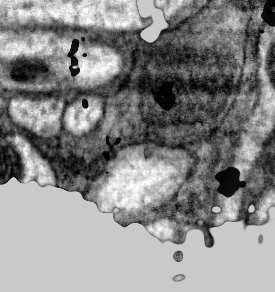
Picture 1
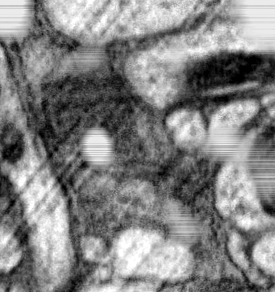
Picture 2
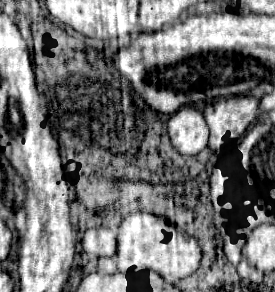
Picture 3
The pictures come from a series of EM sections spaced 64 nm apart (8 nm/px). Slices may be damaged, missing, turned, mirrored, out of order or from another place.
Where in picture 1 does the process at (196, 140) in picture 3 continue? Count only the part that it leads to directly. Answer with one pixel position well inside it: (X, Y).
(81, 115)

